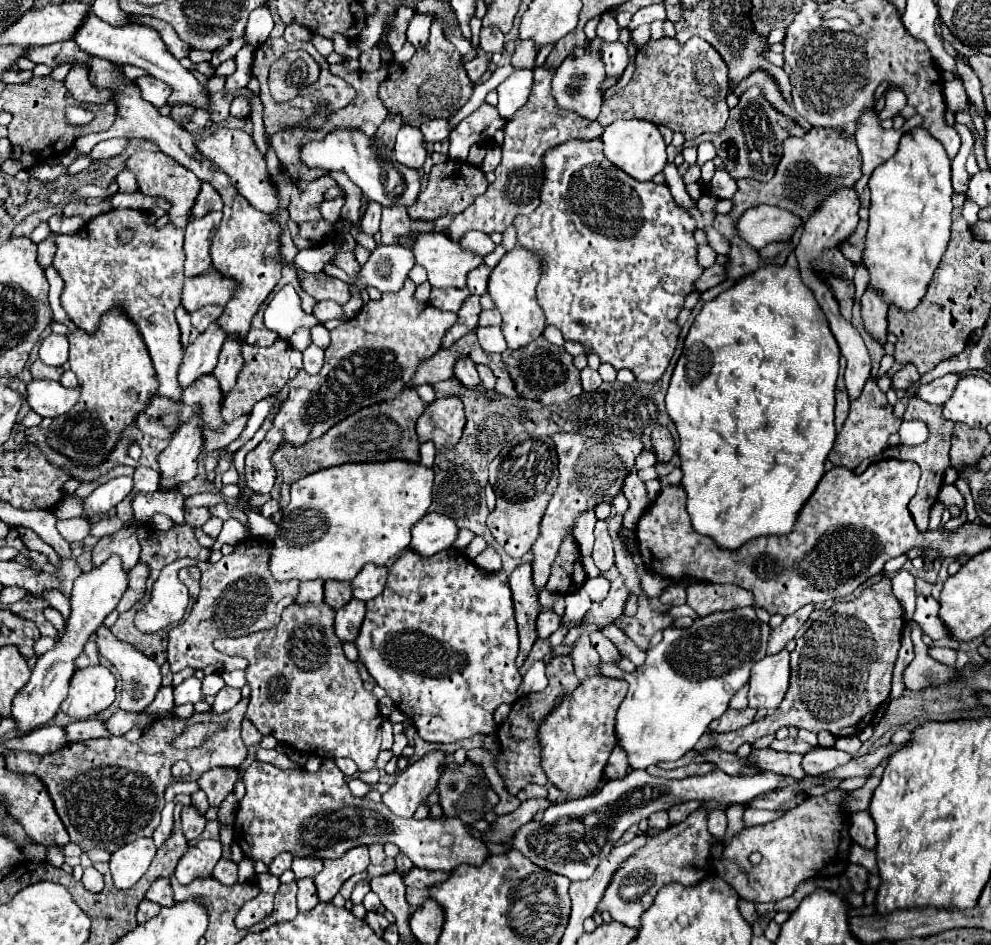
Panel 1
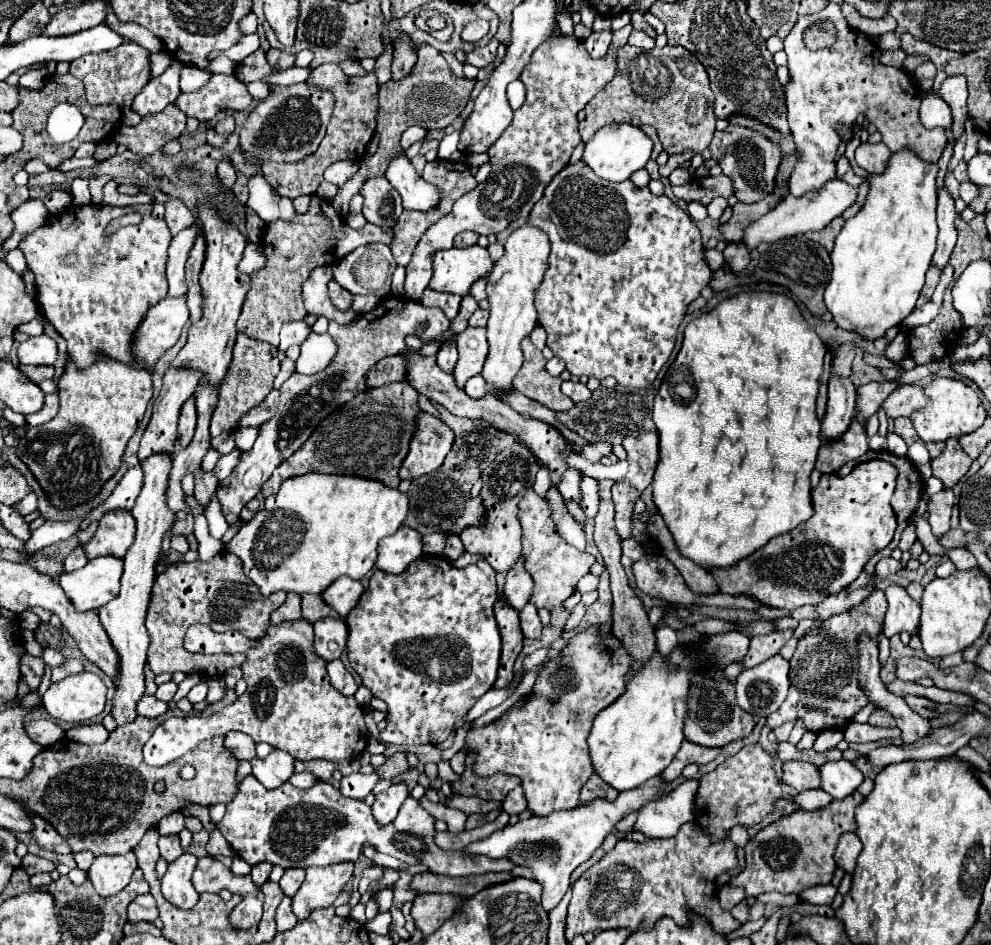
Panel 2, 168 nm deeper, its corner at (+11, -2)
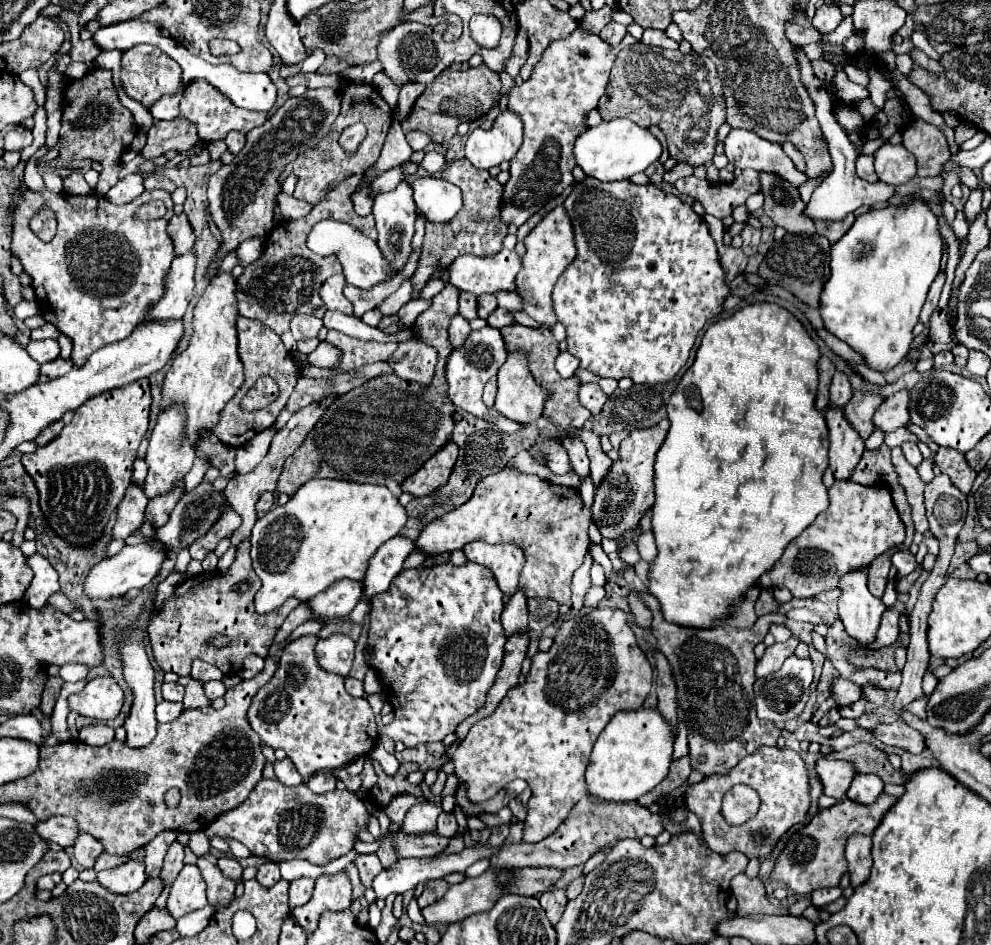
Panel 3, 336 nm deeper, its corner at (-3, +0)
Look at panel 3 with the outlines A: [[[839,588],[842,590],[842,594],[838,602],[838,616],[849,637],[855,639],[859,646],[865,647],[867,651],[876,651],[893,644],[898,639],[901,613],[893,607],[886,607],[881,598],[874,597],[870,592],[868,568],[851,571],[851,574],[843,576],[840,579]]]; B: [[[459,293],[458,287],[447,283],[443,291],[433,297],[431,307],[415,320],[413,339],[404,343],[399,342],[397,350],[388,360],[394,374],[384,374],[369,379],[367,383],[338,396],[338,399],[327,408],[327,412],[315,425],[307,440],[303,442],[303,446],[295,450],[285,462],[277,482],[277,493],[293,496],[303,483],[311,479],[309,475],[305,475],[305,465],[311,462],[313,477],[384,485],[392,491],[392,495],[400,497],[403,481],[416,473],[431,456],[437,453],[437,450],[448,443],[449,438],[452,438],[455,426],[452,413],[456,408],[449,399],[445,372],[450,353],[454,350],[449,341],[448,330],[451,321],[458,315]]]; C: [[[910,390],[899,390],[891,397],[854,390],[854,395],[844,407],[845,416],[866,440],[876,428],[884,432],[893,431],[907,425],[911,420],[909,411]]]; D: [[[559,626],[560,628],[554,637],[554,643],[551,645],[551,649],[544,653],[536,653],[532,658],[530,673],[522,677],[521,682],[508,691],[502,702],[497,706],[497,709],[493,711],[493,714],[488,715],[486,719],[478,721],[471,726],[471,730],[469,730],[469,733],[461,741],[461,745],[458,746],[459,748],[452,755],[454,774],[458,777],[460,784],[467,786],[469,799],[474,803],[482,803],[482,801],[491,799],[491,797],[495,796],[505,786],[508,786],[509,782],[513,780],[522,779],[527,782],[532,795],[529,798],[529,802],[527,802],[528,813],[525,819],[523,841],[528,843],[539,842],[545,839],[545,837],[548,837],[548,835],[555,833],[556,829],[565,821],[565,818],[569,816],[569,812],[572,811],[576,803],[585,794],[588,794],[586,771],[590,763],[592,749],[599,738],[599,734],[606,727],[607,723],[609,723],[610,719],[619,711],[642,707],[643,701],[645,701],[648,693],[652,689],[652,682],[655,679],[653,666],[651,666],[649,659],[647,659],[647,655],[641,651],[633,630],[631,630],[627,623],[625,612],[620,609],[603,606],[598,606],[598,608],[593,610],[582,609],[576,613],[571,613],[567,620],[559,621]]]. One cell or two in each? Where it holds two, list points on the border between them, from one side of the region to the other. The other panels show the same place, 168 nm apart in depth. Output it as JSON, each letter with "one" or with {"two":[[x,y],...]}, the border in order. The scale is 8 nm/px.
{"A":{"two":[[888,608],[882,614],[874,640],[865,647]]},"B":{"two":[[415,333],[425,343],[430,344],[439,356],[431,382],[420,384],[393,374]]},"C":{"two":[[886,398],[874,411],[872,423],[876,427]]},"D":"one"}

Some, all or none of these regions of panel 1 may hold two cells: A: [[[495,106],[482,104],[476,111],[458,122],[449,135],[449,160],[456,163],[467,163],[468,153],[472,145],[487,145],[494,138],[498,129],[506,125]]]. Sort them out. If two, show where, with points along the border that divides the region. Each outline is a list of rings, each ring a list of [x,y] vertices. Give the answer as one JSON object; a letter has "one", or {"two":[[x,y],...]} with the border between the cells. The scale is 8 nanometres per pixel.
{"A":"one"}

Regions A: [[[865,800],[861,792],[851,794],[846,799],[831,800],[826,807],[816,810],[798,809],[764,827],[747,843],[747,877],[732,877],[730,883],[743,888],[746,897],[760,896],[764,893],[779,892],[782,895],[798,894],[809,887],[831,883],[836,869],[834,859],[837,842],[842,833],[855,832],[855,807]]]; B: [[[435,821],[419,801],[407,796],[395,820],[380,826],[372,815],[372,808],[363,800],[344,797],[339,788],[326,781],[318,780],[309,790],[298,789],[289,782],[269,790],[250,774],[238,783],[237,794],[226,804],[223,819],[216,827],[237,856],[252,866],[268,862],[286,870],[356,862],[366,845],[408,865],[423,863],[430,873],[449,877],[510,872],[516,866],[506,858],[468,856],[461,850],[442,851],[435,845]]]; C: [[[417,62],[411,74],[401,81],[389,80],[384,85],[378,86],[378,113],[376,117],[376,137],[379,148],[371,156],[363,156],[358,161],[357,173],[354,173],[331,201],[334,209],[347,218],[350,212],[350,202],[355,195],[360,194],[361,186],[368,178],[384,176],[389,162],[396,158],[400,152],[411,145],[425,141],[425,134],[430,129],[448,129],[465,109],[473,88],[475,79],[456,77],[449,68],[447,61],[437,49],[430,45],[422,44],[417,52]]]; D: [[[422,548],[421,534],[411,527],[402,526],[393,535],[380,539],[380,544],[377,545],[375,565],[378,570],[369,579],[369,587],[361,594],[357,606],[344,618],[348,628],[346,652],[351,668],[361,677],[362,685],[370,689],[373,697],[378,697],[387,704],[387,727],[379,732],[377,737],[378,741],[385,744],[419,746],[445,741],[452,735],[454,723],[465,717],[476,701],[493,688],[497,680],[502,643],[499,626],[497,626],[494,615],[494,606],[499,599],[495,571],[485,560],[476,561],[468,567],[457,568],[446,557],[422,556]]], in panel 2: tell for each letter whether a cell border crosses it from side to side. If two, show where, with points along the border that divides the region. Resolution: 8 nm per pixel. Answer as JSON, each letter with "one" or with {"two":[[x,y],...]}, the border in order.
{"A":"one","B":"one","C":{"two":[[427,131],[417,124],[409,126],[399,139],[402,150]]},"D":{"two":[[422,556],[413,560],[398,573],[378,570]]}}

